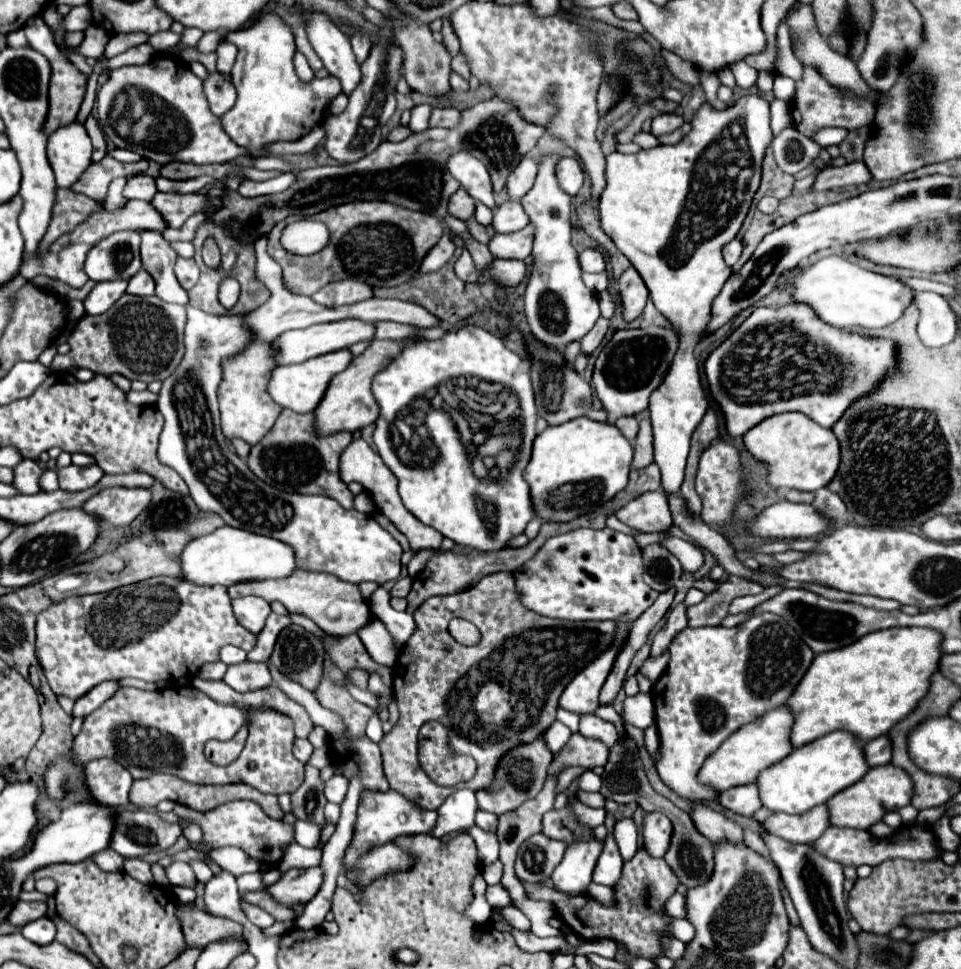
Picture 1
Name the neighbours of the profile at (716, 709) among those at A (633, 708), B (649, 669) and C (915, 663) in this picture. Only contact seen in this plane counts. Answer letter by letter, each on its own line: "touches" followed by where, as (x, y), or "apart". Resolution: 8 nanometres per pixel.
A: touches (653, 707)
B: touches (666, 667)
C: touches (801, 680)

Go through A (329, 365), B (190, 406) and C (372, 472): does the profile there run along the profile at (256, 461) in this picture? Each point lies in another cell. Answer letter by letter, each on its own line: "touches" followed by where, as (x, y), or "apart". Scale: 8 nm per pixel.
A: touches (296, 411)
B: touches (295, 492)
C: touches (338, 465)

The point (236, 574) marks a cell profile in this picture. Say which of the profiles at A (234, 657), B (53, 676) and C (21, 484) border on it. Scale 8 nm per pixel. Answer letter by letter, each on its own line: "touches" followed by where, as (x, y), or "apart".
A: apart
B: touches (203, 584)
C: apart

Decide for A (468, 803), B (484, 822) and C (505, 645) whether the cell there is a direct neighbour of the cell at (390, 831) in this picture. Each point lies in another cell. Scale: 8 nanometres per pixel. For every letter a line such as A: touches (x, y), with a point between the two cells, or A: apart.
A: touches (434, 823)
B: apart
C: touches (412, 801)

